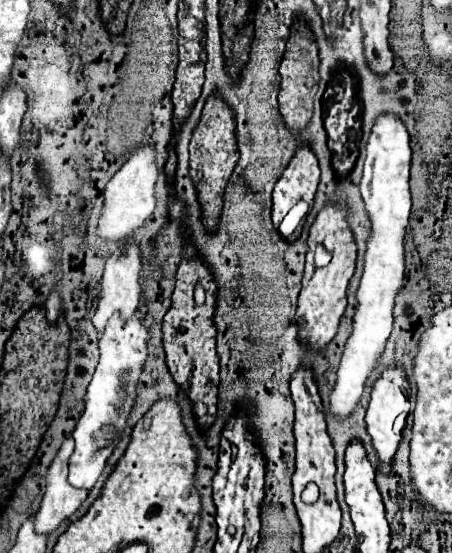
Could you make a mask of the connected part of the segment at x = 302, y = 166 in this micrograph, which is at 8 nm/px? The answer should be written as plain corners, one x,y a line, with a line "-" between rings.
303,147
295,153
291,163
287,165
283,177
277,181
273,189
273,225
277,227
287,211
295,207
299,201
307,201
313,205
313,197
319,183
319,165
309,147

